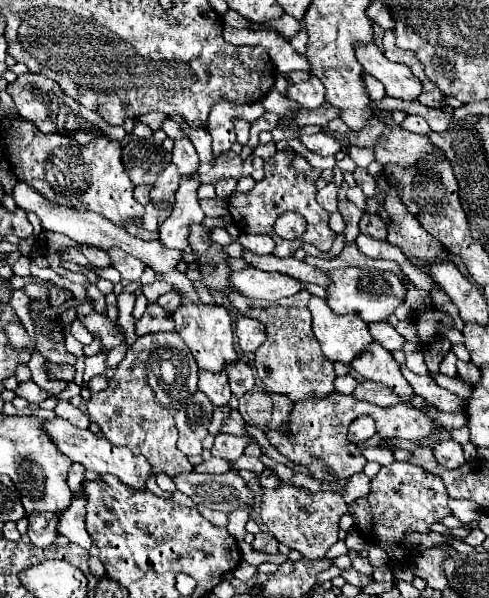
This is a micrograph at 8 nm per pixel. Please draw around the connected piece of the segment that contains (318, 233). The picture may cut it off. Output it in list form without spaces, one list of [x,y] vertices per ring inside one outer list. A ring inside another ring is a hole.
[[[277,151],[273,157],[269,157],[265,161],[265,177],[263,177],[263,181],[255,183],[255,187],[249,193],[231,195],[227,209],[231,211],[235,225],[243,233],[265,233],[265,235],[271,235],[273,241],[275,241],[275,251],[273,251],[275,257],[289,257],[289,255],[293,255],[301,247],[301,243],[311,243],[319,251],[327,253],[331,249],[331,245],[333,245],[333,241],[335,241],[337,235],[327,225],[329,213],[315,201],[315,195],[317,195],[315,181],[321,177],[321,169],[313,167],[309,171],[299,171],[299,169],[291,167],[293,157],[295,157],[293,151]],[[285,153],[291,153],[291,155],[285,155]],[[285,211],[299,211],[299,215],[305,217],[307,231],[299,239],[285,241],[285,239],[281,239],[273,231],[275,219],[279,215],[283,215]]]

